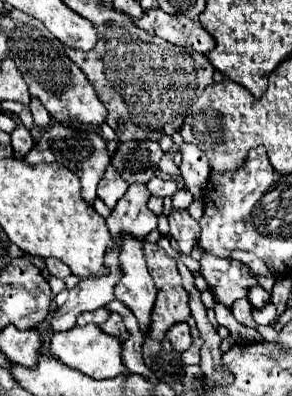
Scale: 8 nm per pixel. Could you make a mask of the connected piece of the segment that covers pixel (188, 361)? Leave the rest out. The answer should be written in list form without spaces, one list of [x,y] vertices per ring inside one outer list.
[[[197,337],[197,339],[193,339],[191,347],[181,353],[185,365],[199,365],[199,347],[201,347],[201,343],[203,343],[203,339]]]

